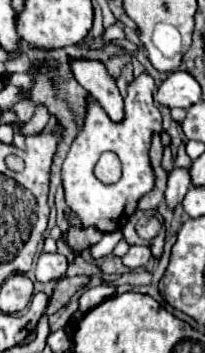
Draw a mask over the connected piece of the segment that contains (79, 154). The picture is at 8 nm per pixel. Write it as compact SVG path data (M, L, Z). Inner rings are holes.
M139 74L135 76L129 84L127 84L127 96L125 96L125 118L121 122L113 122L107 112L99 106L97 100L89 98L87 100L87 112L85 112L85 118L83 118L83 128L81 128L81 134L77 134L77 138L73 140L71 144L71 150L63 162L63 172L61 172L61 178L63 178L63 188L65 188L65 200L67 200L67 206L69 210L79 218L79 222L83 226L95 226L97 230L101 232L113 232L113 230L119 230L127 220L129 216L135 212L137 208L137 200L147 194L151 188L153 188L153 168L151 168L151 162L149 162L149 146L151 146L151 134L159 132L162 139L162 143L166 146L171 145L171 139L166 134L163 128L161 128L161 112L159 108L155 106L153 102L153 92L155 88L155 82L149 74ZM101 152L115 152L121 160L121 166L123 166L123 176L119 182L115 184L103 184L99 182L99 178L93 174L95 170L95 164L101 156Z

